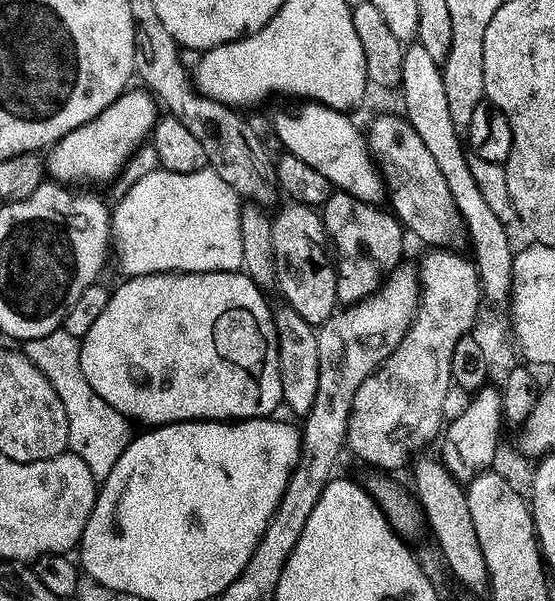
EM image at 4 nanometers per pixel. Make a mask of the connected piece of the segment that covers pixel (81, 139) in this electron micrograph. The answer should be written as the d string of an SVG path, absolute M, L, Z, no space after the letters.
M125 90L124 94L117 97L109 107L102 109L102 113L98 113L96 119L86 121L78 129L61 137L59 143L52 144L46 155L46 171L51 178L53 175L60 183L80 183L83 179L88 183L108 183L116 174L117 178L125 170L129 159L139 148L145 146L146 140L156 127L158 118L157 100L147 90L132 90Z

